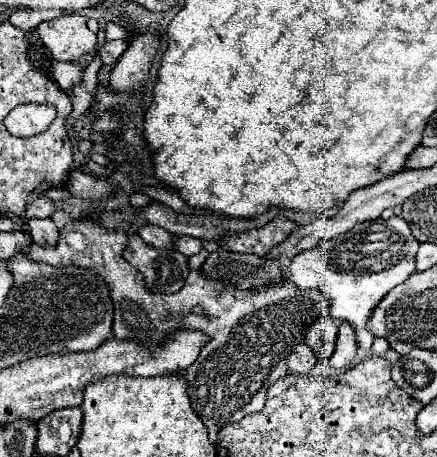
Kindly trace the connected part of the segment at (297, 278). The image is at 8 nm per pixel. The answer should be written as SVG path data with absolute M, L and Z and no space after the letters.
M378 218L358 224L352 232L346 232L336 240L324 240L316 248L296 256L290 266L290 282L300 286L302 290L320 288L332 302L332 316L336 320L350 322L356 330L360 348L370 350L374 334L366 328L368 318L392 288L396 288L416 272L418 246L420 244L412 236L412 230L404 218Z

